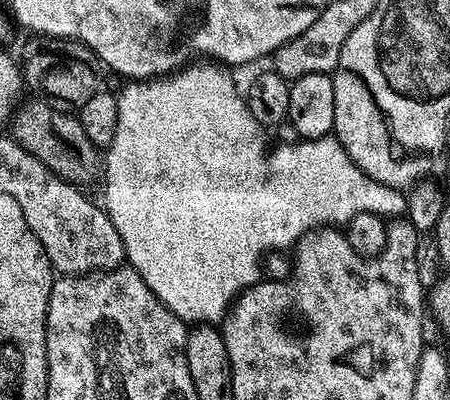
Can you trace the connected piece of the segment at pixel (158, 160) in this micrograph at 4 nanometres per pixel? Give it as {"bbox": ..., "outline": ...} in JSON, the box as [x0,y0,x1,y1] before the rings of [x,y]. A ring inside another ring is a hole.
{"bbox":[104,62,406,322],"outline":[[[218,62],[202,63],[206,64],[190,64],[187,68],[182,66],[157,78],[145,78],[127,83],[127,88],[120,92],[116,138],[112,138],[110,147],[104,152],[104,180],[106,176],[104,211],[110,217],[112,226],[116,226],[116,234],[120,234],[120,242],[126,251],[125,259],[129,267],[134,268],[140,274],[140,278],[144,278],[144,282],[148,282],[152,294],[156,294],[156,298],[160,298],[160,302],[164,302],[168,310],[172,310],[181,320],[187,322],[218,322],[223,319],[228,305],[238,292],[258,283],[261,258],[267,251],[289,249],[311,228],[349,222],[358,212],[373,212],[382,218],[401,217],[406,212],[406,196],[399,189],[389,188],[379,180],[370,179],[365,168],[352,162],[352,158],[344,150],[341,139],[333,135],[321,136],[315,140],[299,139],[297,144],[279,143],[275,152],[269,152],[266,149],[267,129],[260,122],[256,122],[256,118],[252,118],[252,110],[248,110],[245,95],[240,88],[238,92],[233,78],[226,73],[229,71]]]}

